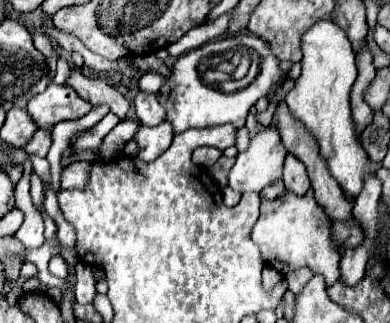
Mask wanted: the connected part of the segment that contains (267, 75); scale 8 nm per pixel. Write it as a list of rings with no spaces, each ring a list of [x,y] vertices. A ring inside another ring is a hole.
[[[240,34],[240,36],[224,36],[224,38],[218,38],[218,40],[212,40],[212,42],[206,42],[204,46],[200,48],[194,48],[186,54],[182,54],[174,68],[172,68],[172,74],[168,78],[168,82],[160,88],[158,92],[158,100],[160,104],[166,108],[166,120],[170,120],[172,128],[174,128],[174,134],[180,134],[188,128],[208,128],[208,126],[218,126],[218,124],[234,124],[236,128],[242,128],[246,124],[246,116],[250,112],[250,108],[260,100],[260,98],[272,98],[276,94],[276,90],[288,80],[288,74],[282,72],[280,68],[280,60],[278,56],[272,52],[272,46],[268,42],[264,42],[262,38],[258,36],[250,36],[250,34]],[[238,46],[246,46],[246,48],[252,48],[260,54],[262,62],[260,62],[260,72],[258,76],[254,78],[252,84],[248,84],[246,88],[238,90],[238,92],[232,92],[232,94],[226,94],[226,92],[220,92],[212,86],[206,86],[202,82],[202,78],[198,76],[198,62],[200,58],[214,56],[216,54],[224,54],[228,50],[234,50]]]

